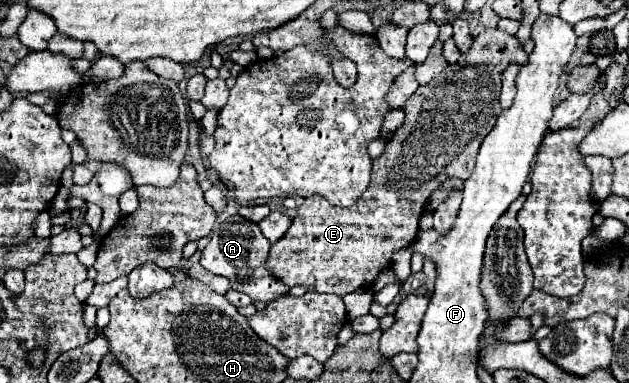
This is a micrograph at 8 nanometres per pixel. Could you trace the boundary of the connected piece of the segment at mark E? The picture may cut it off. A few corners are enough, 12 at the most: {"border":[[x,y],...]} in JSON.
{"border":[[498,28],[420,86],[348,206],[304,200],[266,270],[366,290],[468,180],[500,114]]}

